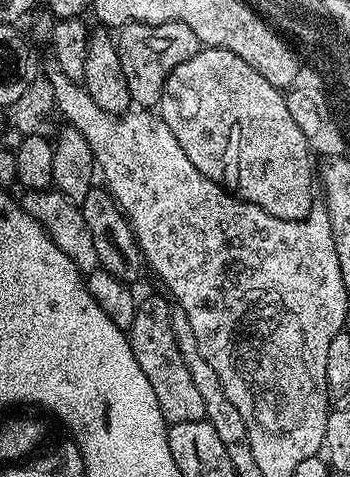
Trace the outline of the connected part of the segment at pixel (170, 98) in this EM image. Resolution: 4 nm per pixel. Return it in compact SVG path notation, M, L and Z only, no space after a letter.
M217 48L199 49L192 60L184 60L170 73L156 110L164 124L172 128L172 136L180 140L180 148L184 148L188 160L237 198L264 208L264 212L280 220L300 220L315 206L316 166L310 163L312 151L304 132L300 132L296 120L292 120L292 112L288 112L285 93L268 84L240 56Z

